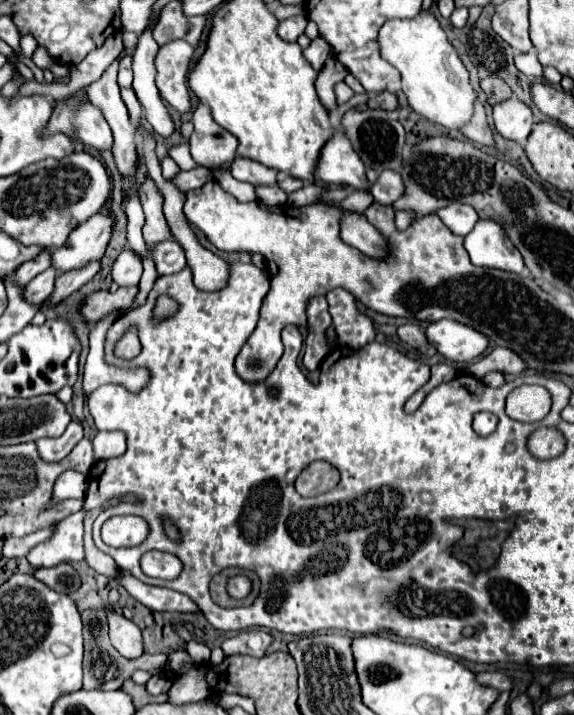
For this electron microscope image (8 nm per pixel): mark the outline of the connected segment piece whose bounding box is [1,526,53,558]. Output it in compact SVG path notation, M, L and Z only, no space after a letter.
M53 526L51 528L45 528L45 530L39 530L35 534L29 534L29 536L23 536L23 538L11 538L11 540L5 540L3 542L3 548L1 548L1 554L7 556L7 558L19 558L19 556L25 556L35 544L47 540L53 532Z

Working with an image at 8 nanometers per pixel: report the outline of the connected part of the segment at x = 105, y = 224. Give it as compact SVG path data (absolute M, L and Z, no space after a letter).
M95 214L81 226L77 226L61 248L51 252L51 266L63 274L79 270L93 260L101 260L109 244L113 220L107 214Z

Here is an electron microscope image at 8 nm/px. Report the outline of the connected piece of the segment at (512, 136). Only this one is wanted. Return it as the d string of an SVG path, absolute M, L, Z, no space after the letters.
M509 98L493 106L493 124L503 138L525 144L533 128L533 114L525 102Z

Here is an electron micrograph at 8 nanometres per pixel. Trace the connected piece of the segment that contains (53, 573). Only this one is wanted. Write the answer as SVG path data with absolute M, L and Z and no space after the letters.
M67 562L57 564L55 568L39 568L35 572L35 578L45 582L49 588L55 588L57 592L65 592L65 594L71 594L81 586L81 578L77 570Z

